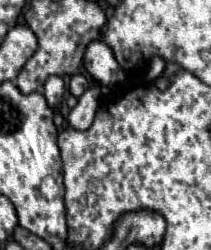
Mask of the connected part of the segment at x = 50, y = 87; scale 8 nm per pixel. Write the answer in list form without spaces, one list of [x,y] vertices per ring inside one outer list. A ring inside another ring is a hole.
[[[49,76],[47,82],[45,82],[45,86],[43,86],[43,94],[45,94],[47,104],[49,104],[51,108],[59,106],[61,100],[63,100],[63,94],[65,94],[65,84],[63,84],[63,80],[61,80],[59,76]]]

